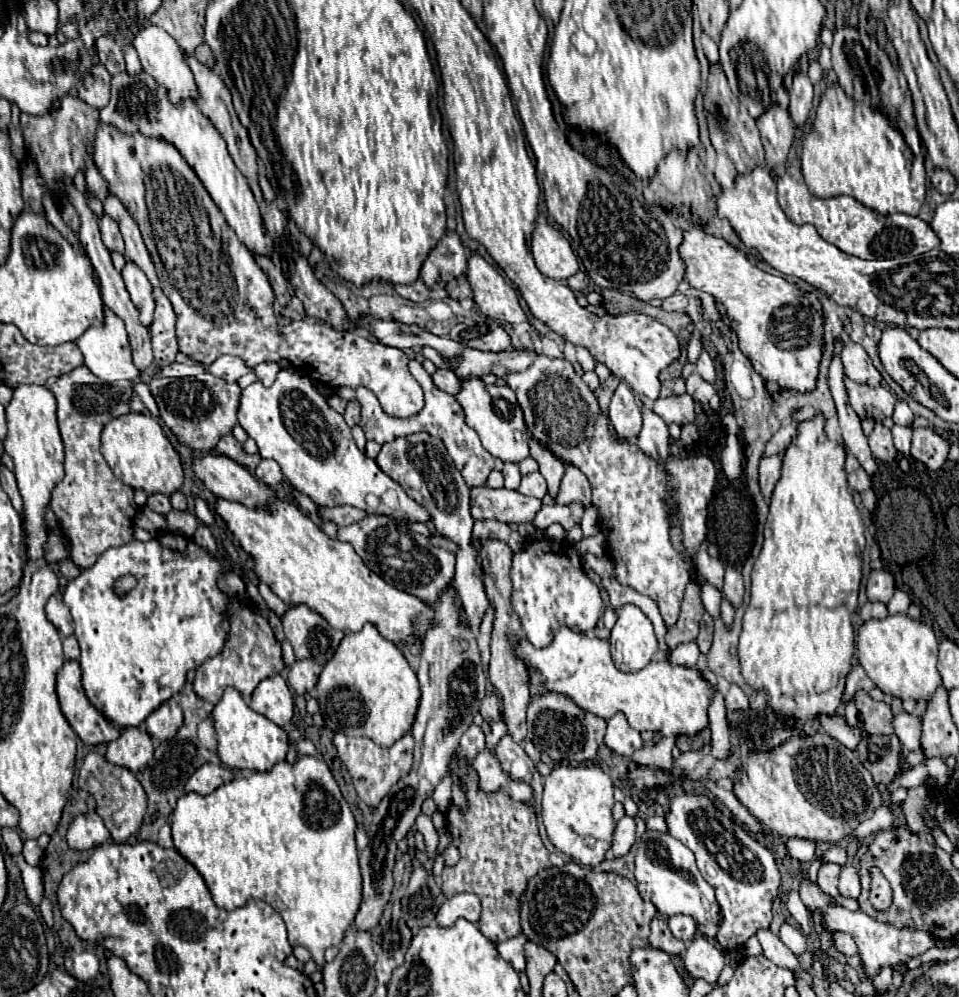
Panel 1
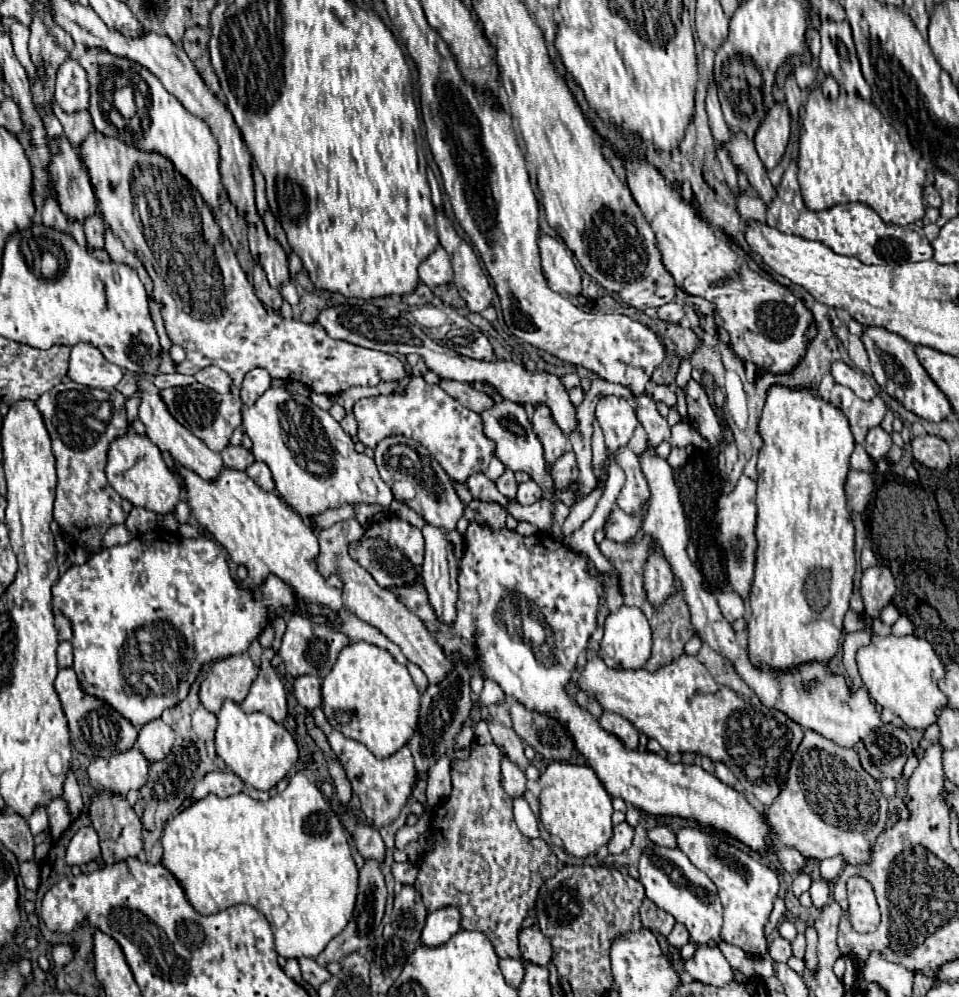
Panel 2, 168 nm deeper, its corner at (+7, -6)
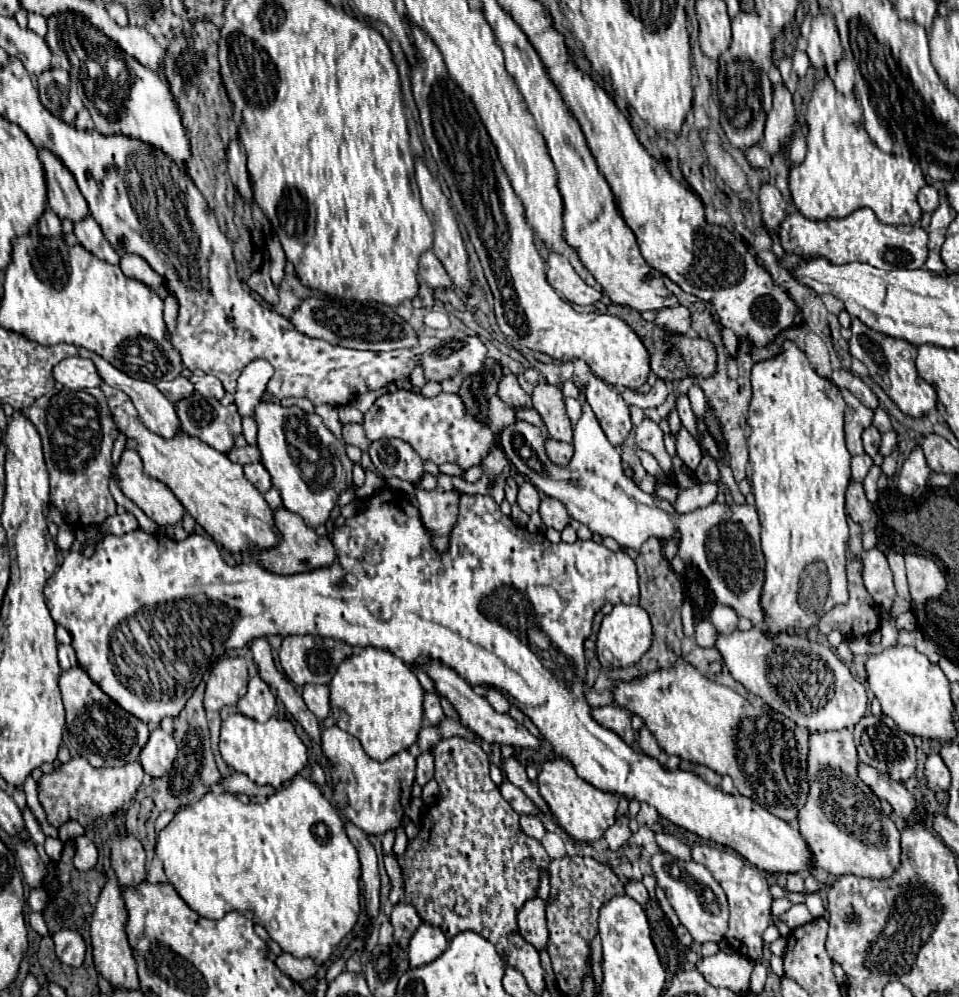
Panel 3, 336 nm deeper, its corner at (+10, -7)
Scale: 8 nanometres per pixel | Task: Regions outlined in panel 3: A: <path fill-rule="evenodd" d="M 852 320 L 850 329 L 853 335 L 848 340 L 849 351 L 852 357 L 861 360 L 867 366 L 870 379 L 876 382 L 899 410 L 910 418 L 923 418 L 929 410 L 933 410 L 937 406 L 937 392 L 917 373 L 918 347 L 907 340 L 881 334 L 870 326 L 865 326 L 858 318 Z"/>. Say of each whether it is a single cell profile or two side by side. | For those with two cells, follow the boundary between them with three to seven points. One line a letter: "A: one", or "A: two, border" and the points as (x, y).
A: one

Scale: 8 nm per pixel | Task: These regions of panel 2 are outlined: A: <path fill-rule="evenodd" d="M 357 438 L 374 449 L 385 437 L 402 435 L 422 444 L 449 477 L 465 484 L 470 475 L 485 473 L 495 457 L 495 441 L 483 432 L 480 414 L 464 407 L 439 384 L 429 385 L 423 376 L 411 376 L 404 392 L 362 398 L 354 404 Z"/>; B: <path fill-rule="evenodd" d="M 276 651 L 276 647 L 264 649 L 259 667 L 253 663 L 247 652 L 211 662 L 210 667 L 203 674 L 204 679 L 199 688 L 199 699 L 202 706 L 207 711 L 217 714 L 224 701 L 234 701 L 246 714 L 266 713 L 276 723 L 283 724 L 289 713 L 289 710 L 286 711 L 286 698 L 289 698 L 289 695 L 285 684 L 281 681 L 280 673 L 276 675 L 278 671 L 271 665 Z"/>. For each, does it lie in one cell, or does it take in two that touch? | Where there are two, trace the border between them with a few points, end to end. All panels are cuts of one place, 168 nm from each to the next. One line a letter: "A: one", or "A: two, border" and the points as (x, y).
A: one
B: two, border (259, 667), (250, 686), (240, 705)

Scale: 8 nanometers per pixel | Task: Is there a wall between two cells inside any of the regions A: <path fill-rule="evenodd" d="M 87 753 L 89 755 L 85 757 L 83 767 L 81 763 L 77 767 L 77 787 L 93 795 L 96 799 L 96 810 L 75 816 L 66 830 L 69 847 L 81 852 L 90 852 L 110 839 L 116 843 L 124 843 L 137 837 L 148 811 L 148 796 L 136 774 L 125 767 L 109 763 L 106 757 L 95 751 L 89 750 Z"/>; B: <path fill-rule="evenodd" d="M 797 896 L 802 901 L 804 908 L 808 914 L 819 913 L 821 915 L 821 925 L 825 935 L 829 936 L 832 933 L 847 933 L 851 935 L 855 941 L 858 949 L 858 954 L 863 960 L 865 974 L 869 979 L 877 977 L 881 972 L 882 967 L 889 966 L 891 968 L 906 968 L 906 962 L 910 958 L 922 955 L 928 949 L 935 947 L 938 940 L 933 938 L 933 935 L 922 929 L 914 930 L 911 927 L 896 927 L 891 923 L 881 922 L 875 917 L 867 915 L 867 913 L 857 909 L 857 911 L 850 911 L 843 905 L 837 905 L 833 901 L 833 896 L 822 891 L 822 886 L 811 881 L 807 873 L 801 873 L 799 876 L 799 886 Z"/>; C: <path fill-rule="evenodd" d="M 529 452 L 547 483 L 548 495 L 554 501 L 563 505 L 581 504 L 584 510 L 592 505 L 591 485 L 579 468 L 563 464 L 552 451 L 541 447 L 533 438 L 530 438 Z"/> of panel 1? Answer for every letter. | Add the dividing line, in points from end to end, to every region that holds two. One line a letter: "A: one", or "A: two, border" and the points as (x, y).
A: two, border (96, 810), (104, 824), (111, 838)
B: one
C: two, border (566, 464), (560, 481), (555, 498)

